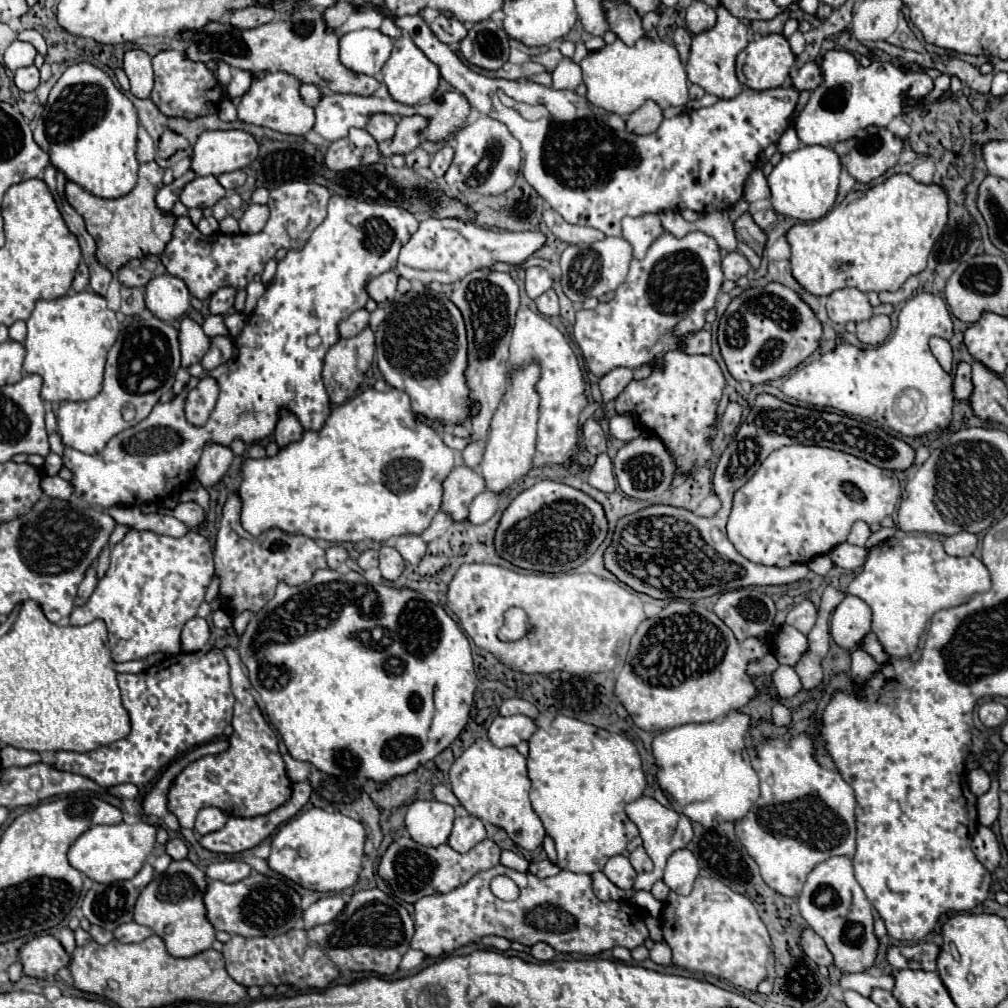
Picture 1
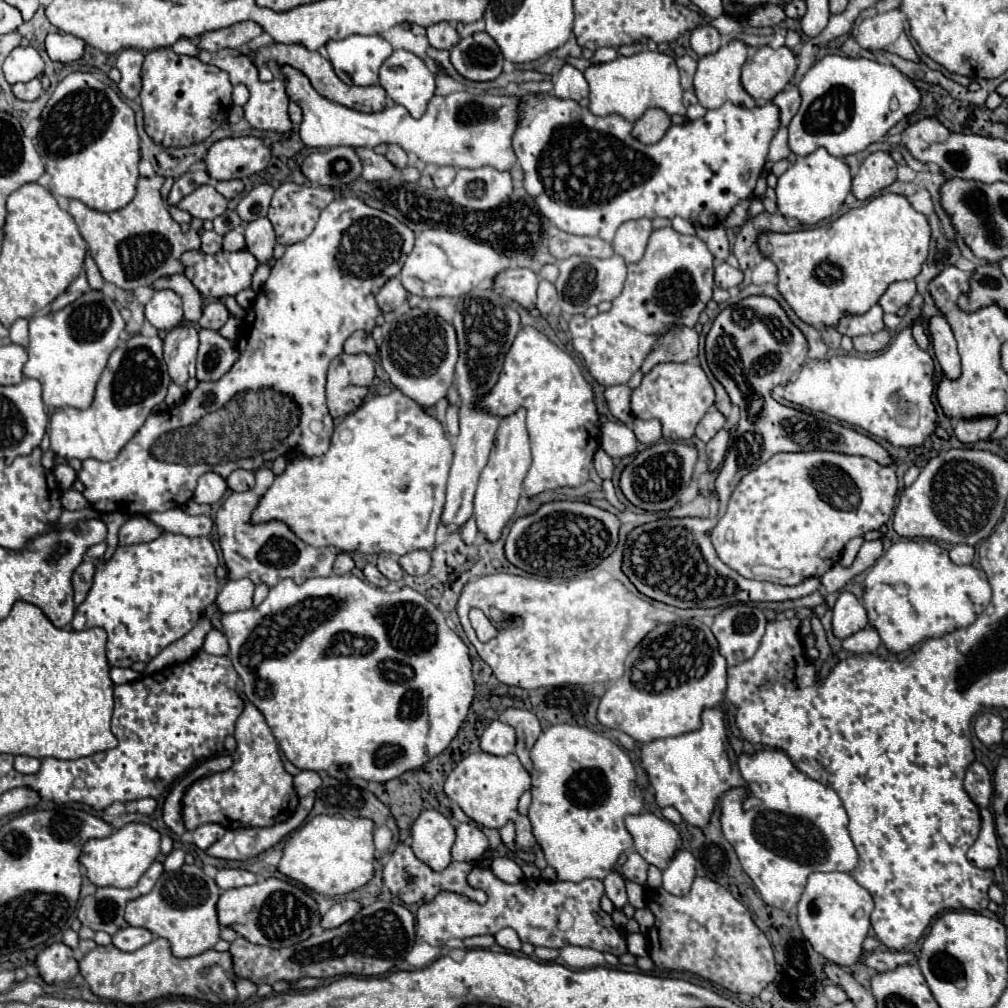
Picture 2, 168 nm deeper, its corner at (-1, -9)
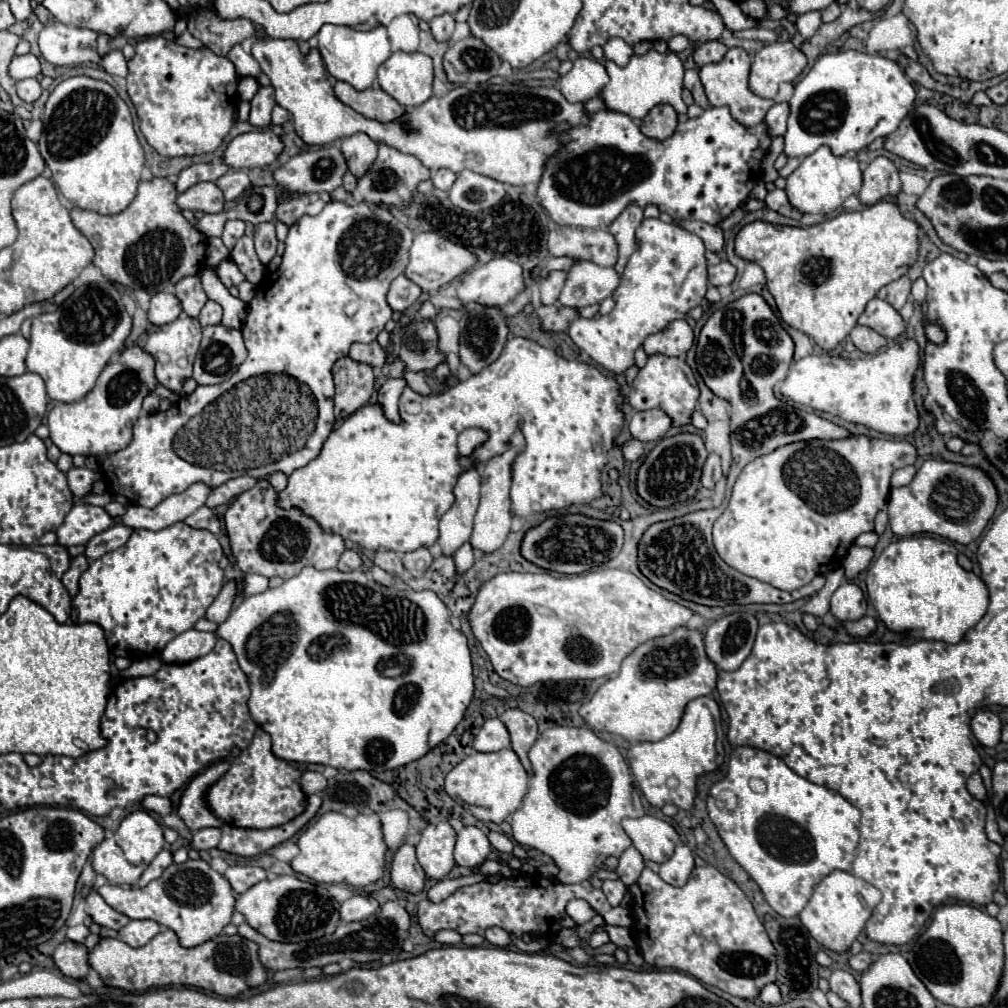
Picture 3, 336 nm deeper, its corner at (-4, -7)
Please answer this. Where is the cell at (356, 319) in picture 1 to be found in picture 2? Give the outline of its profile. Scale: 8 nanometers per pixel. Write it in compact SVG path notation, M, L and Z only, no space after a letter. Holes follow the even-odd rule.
M355 331L347 341L345 341L345 353L349 355L357 355L357 353L365 353L369 357L373 357L377 353L375 341L369 333L365 331Z

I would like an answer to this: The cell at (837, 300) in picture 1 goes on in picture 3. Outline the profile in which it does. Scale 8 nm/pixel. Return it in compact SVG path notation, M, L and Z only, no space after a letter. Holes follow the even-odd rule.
M872 299L866 305L866 311L858 319L858 325L874 329L886 339L898 339L906 329L906 323L902 321L900 313L888 301L882 299Z

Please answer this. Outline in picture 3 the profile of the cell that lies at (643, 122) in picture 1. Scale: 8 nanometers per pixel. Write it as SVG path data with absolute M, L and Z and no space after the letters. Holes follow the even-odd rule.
M656 105L644 119L642 119L642 133L650 139L666 139L674 133L678 125L676 111L670 105Z

